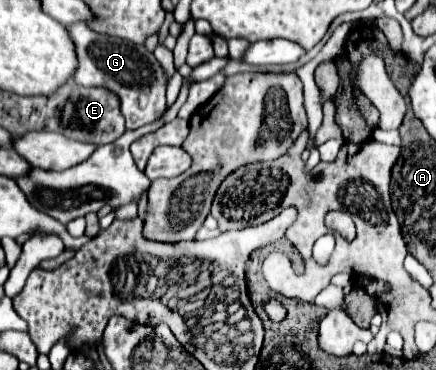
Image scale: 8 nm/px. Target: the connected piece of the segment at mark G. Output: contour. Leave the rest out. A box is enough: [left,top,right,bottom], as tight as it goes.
[66,22,166,130]

